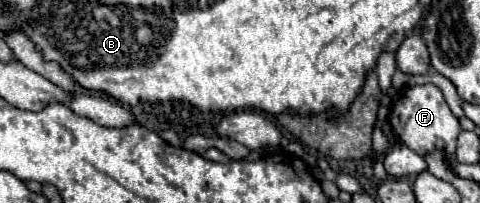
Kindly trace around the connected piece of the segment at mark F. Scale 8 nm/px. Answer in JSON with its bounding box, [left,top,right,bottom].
[388,84,462,162]

